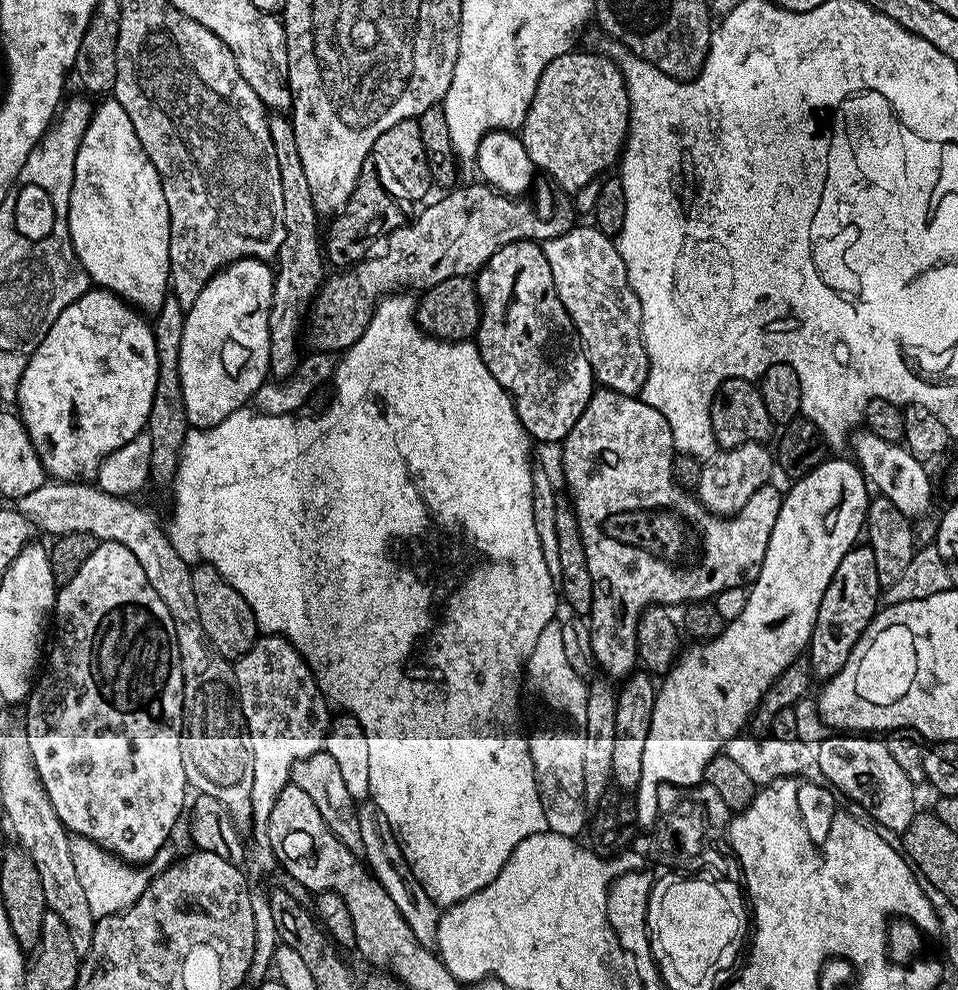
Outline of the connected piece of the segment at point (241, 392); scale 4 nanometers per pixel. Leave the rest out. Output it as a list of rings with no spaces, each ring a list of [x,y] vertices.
[[[245,258],[226,265],[210,278],[207,286],[184,313],[180,377],[182,402],[186,402],[186,418],[193,428],[213,428],[230,414],[245,407],[256,391],[269,379],[270,326],[268,315],[274,272],[265,261]]]

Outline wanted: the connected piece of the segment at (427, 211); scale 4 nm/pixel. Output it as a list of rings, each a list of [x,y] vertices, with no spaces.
[[[475,182],[476,184],[468,184],[465,188],[461,186],[453,187],[451,190],[443,193],[444,197],[441,198],[437,204],[432,204],[429,208],[424,208],[417,214],[416,220],[409,219],[407,222],[400,225],[399,228],[395,228],[389,231],[387,234],[381,235],[372,243],[372,250],[362,260],[357,260],[355,263],[347,265],[343,270],[336,270],[336,273],[329,275],[327,279],[319,287],[319,292],[316,293],[315,299],[310,305],[310,318],[312,314],[312,329],[307,329],[306,340],[313,345],[311,346],[317,352],[330,352],[335,354],[343,354],[348,351],[350,346],[354,346],[354,342],[358,342],[358,338],[362,338],[362,334],[366,330],[366,326],[370,326],[370,318],[372,317],[372,311],[376,309],[378,301],[386,296],[399,293],[401,290],[412,290],[408,288],[416,288],[415,290],[423,290],[426,288],[433,288],[438,286],[438,282],[446,282],[446,278],[458,278],[459,276],[471,276],[475,277],[483,268],[484,263],[490,258],[494,258],[494,254],[498,254],[498,250],[502,250],[502,246],[510,246],[514,242],[519,240],[535,240],[537,242],[543,242],[560,236],[564,232],[569,232],[574,226],[574,220],[572,220],[572,204],[567,195],[561,194],[551,183],[540,182],[535,185],[534,197],[536,201],[533,202],[532,208],[527,204],[527,199],[513,198],[510,196],[503,196],[502,193],[496,191],[494,188],[488,187],[483,182]]]

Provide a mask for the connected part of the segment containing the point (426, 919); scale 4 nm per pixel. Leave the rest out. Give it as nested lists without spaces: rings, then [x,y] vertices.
[[[364,806],[359,809],[359,816],[362,843],[365,847],[362,859],[368,871],[384,887],[386,894],[390,894],[394,906],[398,906],[398,910],[401,911],[402,918],[406,918],[406,926],[410,926],[410,930],[414,930],[414,938],[418,938],[420,944],[435,945],[441,909],[432,901],[430,894],[426,894],[426,890],[422,890],[418,878],[414,878],[414,874],[400,849],[400,842],[392,832],[386,814],[382,814],[374,806]]]

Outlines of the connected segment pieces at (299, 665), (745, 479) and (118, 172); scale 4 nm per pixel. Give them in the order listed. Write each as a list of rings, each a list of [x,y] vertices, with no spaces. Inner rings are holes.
[[[261,635],[241,656],[235,657],[234,691],[240,701],[240,715],[246,725],[249,746],[254,754],[254,781],[251,790],[250,829],[252,844],[248,848],[249,875],[258,875],[277,867],[273,848],[269,846],[268,822],[278,794],[290,782],[292,768],[315,752],[323,752],[330,715],[329,701],[316,684],[308,661],[283,636]]]
[[[767,443],[743,444],[733,448],[717,451],[711,460],[704,464],[702,478],[694,490],[703,508],[707,508],[713,516],[734,516],[754,498],[759,488],[773,479],[774,452]],[[768,447],[768,448],[767,448]]]
[[[114,98],[101,100],[104,101],[95,105],[86,134],[82,134],[78,158],[74,158],[74,182],[68,199],[70,242],[78,262],[95,287],[121,296],[145,313],[155,314],[170,295],[170,210],[166,202],[162,202],[158,170],[154,170],[154,162],[150,162],[142,142],[138,142],[130,114],[126,114]]]

